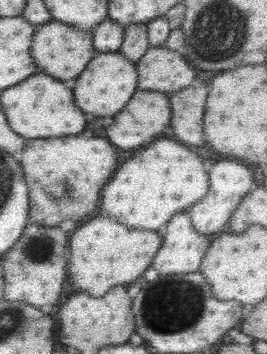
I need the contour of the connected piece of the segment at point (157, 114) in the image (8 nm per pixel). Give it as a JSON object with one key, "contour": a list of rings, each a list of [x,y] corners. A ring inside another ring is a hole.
{"contour":[[[136,89],[136,94],[132,95],[128,108],[124,106],[124,110],[120,114],[116,114],[114,122],[108,126],[108,140],[122,148],[122,150],[132,150],[132,148],[142,148],[154,142],[154,138],[166,128],[170,126],[170,102],[166,98],[166,94],[156,91],[145,91]]]}

